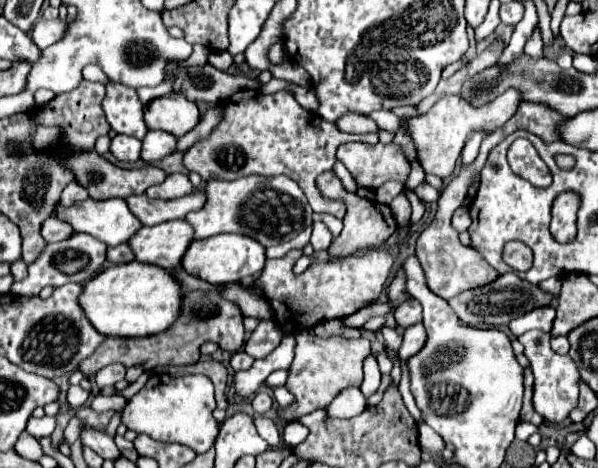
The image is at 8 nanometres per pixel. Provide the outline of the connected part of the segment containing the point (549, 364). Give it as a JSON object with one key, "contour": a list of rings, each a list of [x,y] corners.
{"contour":[[[530,331],[518,337],[518,341],[524,345],[524,355],[528,357],[532,373],[534,373],[534,395],[532,395],[534,409],[546,423],[552,423],[552,425],[562,423],[570,415],[570,411],[578,407],[578,393],[580,393],[578,367],[568,355],[558,355],[556,351],[552,351],[548,333]]]}

